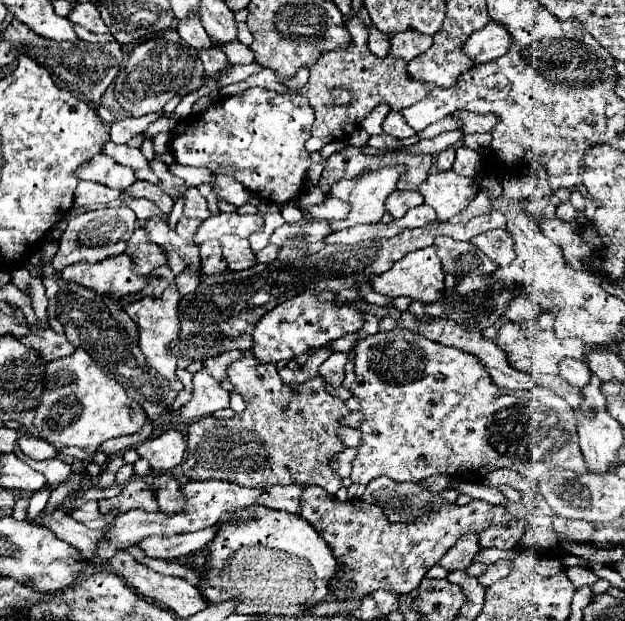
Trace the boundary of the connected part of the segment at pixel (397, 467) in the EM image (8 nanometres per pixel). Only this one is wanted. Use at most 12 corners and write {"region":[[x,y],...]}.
{"region":[[401,328],[355,350],[351,480],[521,474],[533,548],[549,480],[585,474],[573,408],[501,390]]}

